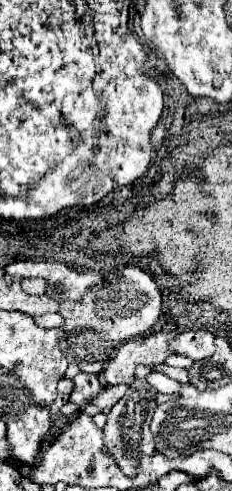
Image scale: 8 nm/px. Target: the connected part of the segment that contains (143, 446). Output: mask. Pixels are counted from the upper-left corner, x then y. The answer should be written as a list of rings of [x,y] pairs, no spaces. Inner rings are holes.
[[[142,379],[142,385],[132,385],[128,389],[128,393],[112,407],[112,411],[108,413],[108,423],[104,427],[104,445],[106,451],[114,453],[118,467],[126,473],[134,473],[136,471],[136,459],[154,453],[154,435],[150,431],[150,421],[152,421],[152,413],[156,409],[156,399],[154,399],[154,387],[148,385]]]

